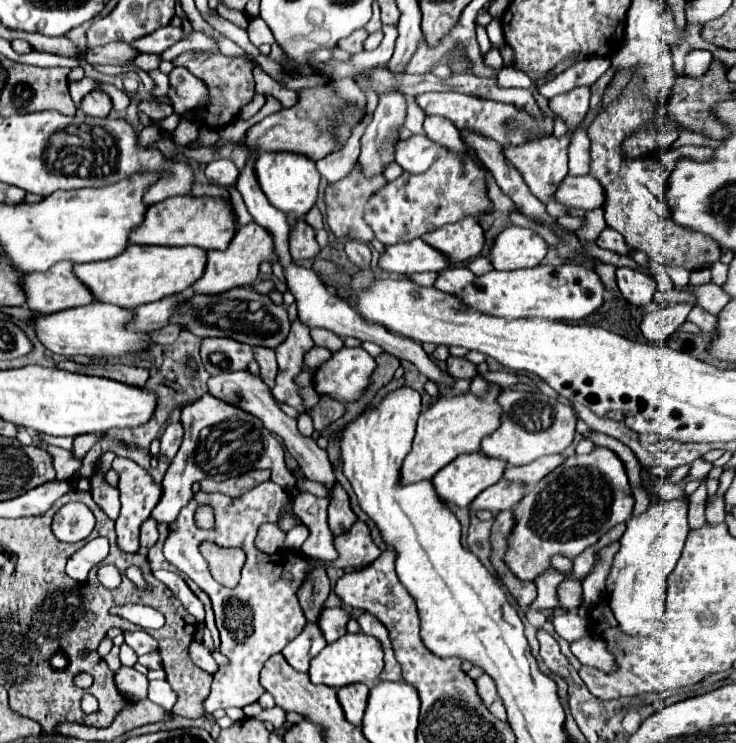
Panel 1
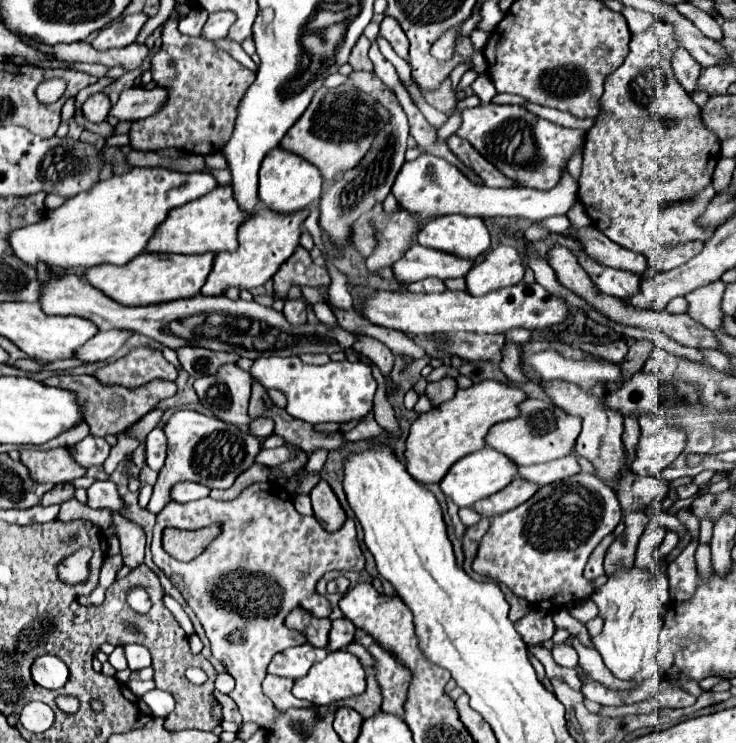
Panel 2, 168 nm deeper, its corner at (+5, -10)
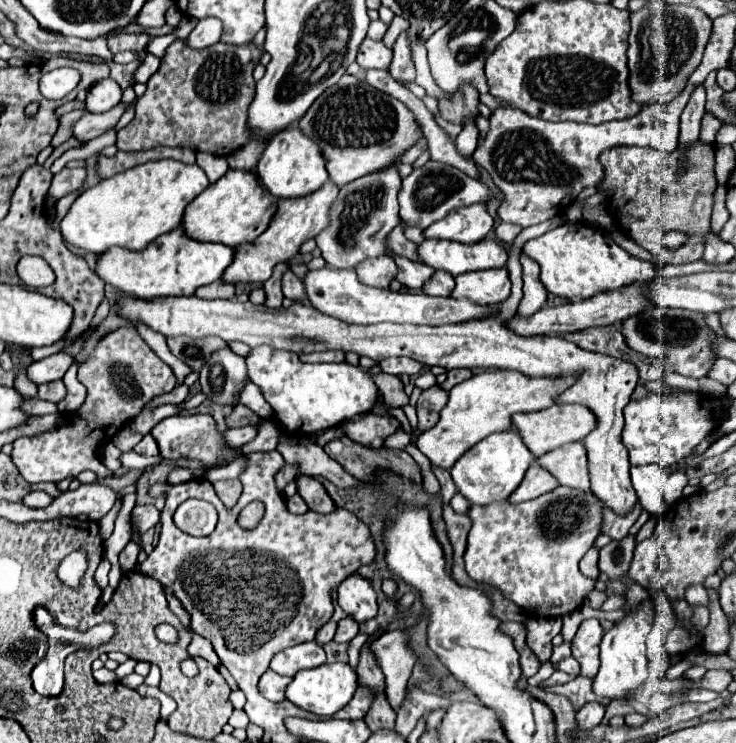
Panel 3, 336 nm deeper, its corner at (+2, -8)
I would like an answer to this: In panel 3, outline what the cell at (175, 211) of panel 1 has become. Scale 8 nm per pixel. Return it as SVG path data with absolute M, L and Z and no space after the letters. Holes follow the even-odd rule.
M228 170L218 182L210 184L190 206L186 206L186 218L182 218L182 230L188 238L200 242L218 242L236 248L244 242L256 240L268 226L276 212L276 198L262 186L254 172Z

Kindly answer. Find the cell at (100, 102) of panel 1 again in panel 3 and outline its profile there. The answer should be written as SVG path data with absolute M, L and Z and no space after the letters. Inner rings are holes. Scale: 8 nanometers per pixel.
M104 78L90 88L86 96L86 108L90 112L108 112L120 100L122 100L122 88L118 86L118 82L114 82L112 78Z

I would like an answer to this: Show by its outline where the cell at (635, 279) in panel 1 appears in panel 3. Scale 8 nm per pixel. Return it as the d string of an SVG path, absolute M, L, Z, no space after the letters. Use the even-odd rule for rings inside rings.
M588 222L578 224L566 224L558 226L550 232L546 232L540 238L528 240L522 246L522 252L528 258L534 258L540 266L540 280L546 286L546 290L554 296L562 298L590 298L600 292L616 290L626 286L630 282L644 282L652 280L656 270L654 264L642 262L634 256L630 256L626 250L622 250L610 236L606 236L604 230L598 230L590 226Z

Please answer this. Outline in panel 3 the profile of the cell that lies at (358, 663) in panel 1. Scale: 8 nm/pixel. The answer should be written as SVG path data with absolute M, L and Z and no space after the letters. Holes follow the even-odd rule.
M334 662L334 664L322 664L318 668L310 668L310 670L300 670L294 680L288 684L286 688L286 698L290 702L294 702L296 706L310 710L314 714L322 714L322 716L332 716L334 712L338 712L340 708L344 708L354 692L358 690L358 674L356 670L346 662Z

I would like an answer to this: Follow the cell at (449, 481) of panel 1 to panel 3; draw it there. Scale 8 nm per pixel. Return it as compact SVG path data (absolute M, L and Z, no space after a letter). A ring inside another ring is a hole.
M506 430L498 434L490 434L478 446L470 448L450 470L452 480L458 492L470 504L490 504L506 500L522 482L526 470L534 462L534 454L522 444L516 430Z

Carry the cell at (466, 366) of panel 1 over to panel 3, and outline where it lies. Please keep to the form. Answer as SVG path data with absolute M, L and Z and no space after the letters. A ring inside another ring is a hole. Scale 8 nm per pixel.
M434 384L428 390L422 390L416 410L418 410L418 428L424 432L428 428L432 428L438 418L440 418L440 410L446 406L448 402L448 392L442 390L438 384Z

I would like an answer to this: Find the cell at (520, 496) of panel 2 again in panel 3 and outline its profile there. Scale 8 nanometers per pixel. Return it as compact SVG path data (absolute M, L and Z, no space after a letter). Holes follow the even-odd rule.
M530 466L530 470L526 472L524 480L520 482L518 490L514 490L514 494L510 494L508 502L510 504L520 504L520 502L526 502L526 500L532 500L532 498L538 498L550 490L554 490L558 486L556 478L546 472L544 468L540 466Z

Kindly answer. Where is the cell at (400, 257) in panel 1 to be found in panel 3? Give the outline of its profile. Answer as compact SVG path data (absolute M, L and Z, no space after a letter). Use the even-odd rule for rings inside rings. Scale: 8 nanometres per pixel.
M424 240L418 246L418 258L434 270L458 276L474 270L502 268L506 266L508 254L494 240L482 240L474 246L462 246L460 242L446 240Z

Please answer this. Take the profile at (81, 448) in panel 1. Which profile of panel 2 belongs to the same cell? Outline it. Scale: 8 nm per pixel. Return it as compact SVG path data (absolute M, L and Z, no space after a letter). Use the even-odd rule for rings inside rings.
M53 376L45 380L47 386L59 386L67 388L69 392L79 398L81 406L85 408L85 422L91 428L93 436L107 436L107 434L117 434L119 430L125 430L139 422L147 412L151 412L161 400L175 396L177 386L175 382L165 382L165 380L153 380L147 386L141 386L137 390L127 390L121 386L101 386L93 376Z

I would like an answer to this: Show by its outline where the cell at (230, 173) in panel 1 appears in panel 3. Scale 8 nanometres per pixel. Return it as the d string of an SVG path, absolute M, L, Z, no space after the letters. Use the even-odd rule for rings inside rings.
M158 160L134 166L84 190L60 220L60 234L64 242L96 256L112 246L140 252L158 236L178 228L186 204L208 184L198 164L190 166L178 160Z

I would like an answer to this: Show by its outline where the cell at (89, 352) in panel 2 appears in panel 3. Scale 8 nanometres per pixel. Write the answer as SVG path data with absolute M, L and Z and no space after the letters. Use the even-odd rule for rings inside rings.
M58 352L58 354L52 354L40 362L34 362L30 368L28 368L28 378L36 384L44 384L44 382L52 382L52 380L58 380L66 374L66 370L72 366L74 362L74 356L68 354L68 352Z

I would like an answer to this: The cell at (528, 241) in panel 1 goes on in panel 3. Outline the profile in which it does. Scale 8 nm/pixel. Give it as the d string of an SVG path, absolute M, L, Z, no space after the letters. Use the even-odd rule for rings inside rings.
M490 268L456 276L452 298L470 298L476 304L500 304L510 296L508 268Z

